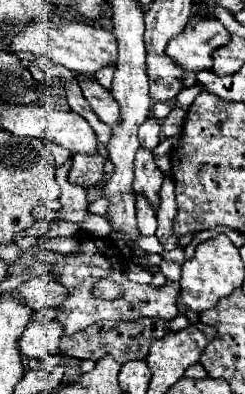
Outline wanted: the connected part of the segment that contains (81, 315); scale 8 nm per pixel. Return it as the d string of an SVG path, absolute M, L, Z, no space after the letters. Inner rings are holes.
M82 240L82 252L76 256L60 256L56 254L56 280L68 290L68 298L60 306L58 322L64 326L64 334L76 334L86 326L92 326L100 320L136 320L146 316L158 316L164 320L172 320L178 316L178 282L166 282L162 288L154 288L150 284L136 284L124 278L124 264L112 250L112 244L104 240ZM98 276L112 276L122 288L124 296L118 300L100 300L92 296L92 286Z

